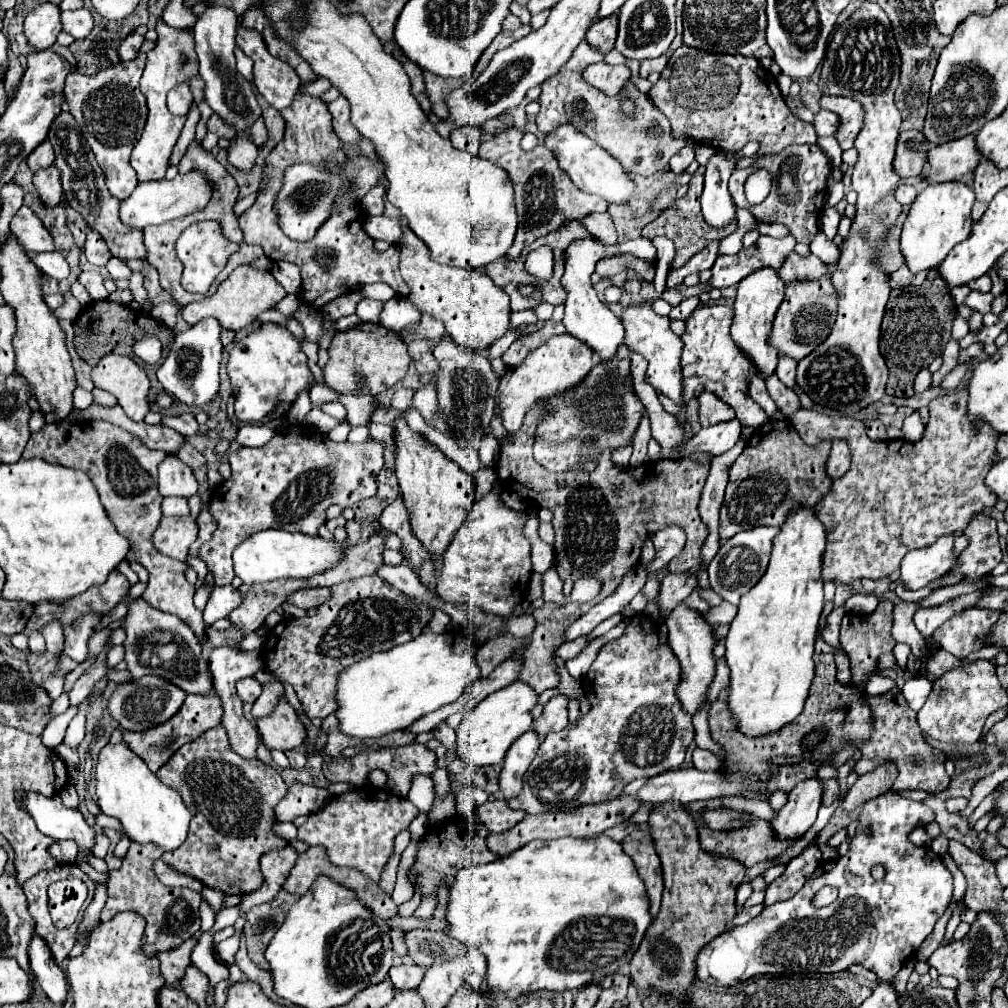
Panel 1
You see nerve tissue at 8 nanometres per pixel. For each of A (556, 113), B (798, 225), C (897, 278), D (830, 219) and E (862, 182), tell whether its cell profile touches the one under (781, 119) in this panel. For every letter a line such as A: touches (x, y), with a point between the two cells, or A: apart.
A: touches (656, 107)
B: touches (773, 153)
C: apart
D: apart
E: apart

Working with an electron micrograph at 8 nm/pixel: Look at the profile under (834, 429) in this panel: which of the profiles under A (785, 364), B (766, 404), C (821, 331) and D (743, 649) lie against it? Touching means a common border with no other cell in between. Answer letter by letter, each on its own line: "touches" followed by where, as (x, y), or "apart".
A: apart
B: apart
C: apart
D: touches (824, 540)

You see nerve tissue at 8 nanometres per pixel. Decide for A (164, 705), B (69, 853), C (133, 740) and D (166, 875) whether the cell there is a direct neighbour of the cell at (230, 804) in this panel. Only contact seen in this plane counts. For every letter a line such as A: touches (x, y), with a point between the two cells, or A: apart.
A: apart
B: apart
C: touches (185, 744)
D: touches (182, 871)

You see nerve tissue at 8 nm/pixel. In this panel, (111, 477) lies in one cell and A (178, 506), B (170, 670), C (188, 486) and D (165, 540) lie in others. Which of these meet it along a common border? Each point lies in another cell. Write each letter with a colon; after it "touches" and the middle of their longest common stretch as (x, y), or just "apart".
A: touches (160, 508)
B: touches (174, 616)
C: touches (156, 478)
D: touches (160, 551)

